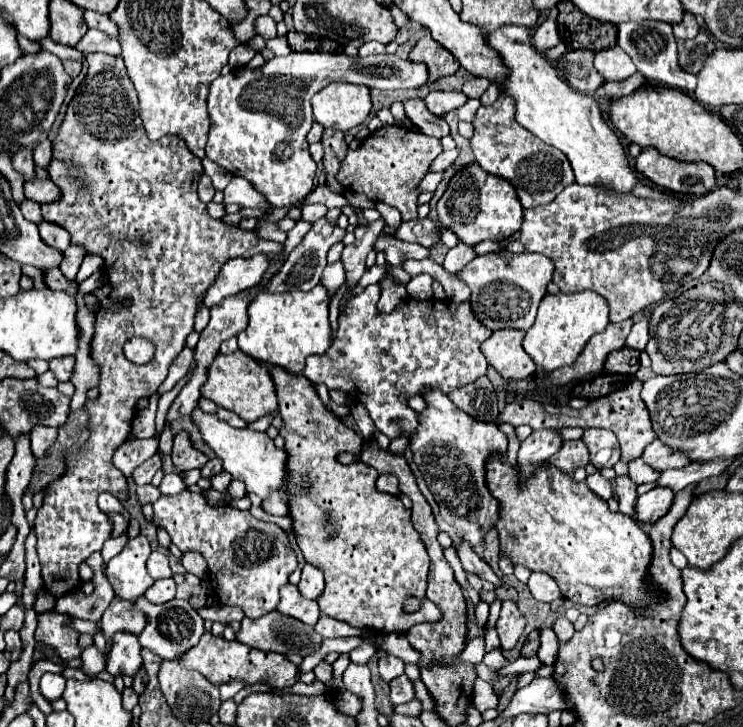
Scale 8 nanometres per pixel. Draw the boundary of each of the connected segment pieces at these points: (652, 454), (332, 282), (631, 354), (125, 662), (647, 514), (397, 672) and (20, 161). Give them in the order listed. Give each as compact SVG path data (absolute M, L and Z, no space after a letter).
M659 438L653 440L653 442L645 448L645 452L643 452L641 458L643 458L651 468L655 468L655 470L659 470L659 472L669 470L669 468L683 468L683 466L687 466L687 464L691 462L689 456L685 456L683 452L671 450L671 448L665 446Z
M341 262L335 264L327 264L321 276L321 284L325 284L325 288L329 288L329 300L337 294L337 290L343 286L345 282L345 270L341 266Z
M621 348L617 352L613 352L607 362L605 362L605 370L607 372L617 372L617 374L635 374L641 368L639 362L639 350L631 350L631 348Z
M119 632L117 636L113 636L113 644L109 650L109 656L113 656L113 660L107 660L107 672L111 676L115 674L127 674L127 676L135 676L139 666L141 666L141 644L137 640L137 636L133 636L131 632Z
M661 486L639 496L639 500L637 500L639 522L645 522L645 524L657 522L659 518L663 518L669 512L671 502L673 502L673 490L661 488Z
M383 656L381 660L379 660L379 676L385 680L385 682L391 682L393 678L397 678L397 676L401 676L403 674L403 668L405 664L403 664L403 660L399 660L399 658L395 658L395 656Z
M17 148L15 156L13 156L13 166L17 172L21 172L25 176L25 180L33 178L35 172L33 172L33 152L29 152L29 148Z

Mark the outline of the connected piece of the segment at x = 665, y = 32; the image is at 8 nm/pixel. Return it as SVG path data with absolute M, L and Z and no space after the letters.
M643 20L643 22L621 22L617 26L617 44L631 56L637 70L649 80L657 82L667 88L677 88L687 92L689 96L695 92L697 76L687 74L677 64L677 44L675 36L671 32L671 24L667 22L655 22L655 20Z

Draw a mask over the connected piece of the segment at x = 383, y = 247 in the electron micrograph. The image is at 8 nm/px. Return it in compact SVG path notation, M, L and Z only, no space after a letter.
M381 234L381 238L377 238L377 244L373 244L375 252L383 252L385 260L389 266L401 266L403 260L407 258L427 258L429 250L419 246L419 244L409 244L409 242L401 242L395 236L389 234Z

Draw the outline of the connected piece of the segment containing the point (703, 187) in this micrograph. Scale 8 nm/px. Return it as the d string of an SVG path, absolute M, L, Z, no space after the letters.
M643 148L635 158L635 170L649 178L653 184L685 196L701 196L715 188L715 170L705 162L679 162Z

